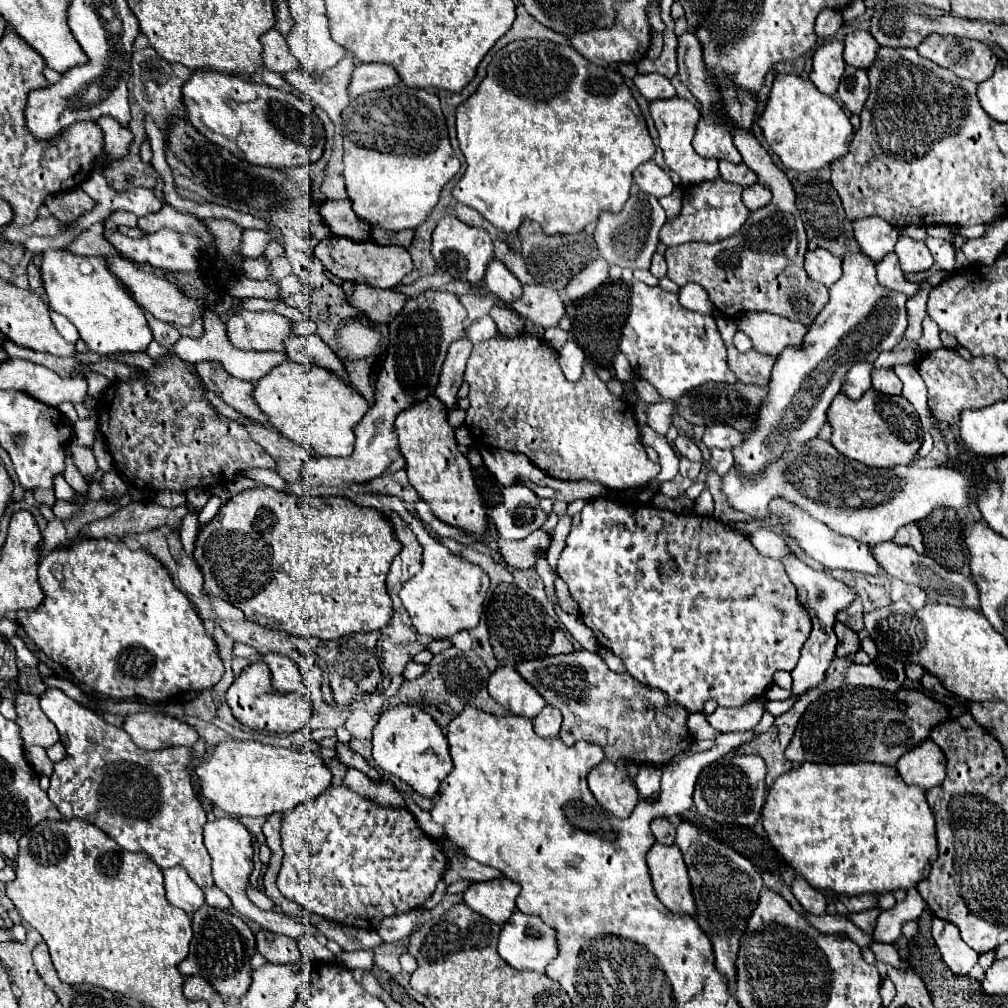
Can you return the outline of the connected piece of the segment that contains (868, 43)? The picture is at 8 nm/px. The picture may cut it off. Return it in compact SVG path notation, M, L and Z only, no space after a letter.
M854 30L844 38L844 60L854 68L868 68L878 56L878 42L868 30Z

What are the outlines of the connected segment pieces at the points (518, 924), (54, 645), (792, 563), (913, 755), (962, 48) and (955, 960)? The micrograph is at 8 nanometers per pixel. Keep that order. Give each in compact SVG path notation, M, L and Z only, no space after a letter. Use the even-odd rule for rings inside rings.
M516 910L502 926L500 938L498 938L498 954L516 970L534 970L534 972L544 972L548 962L556 958L558 954L558 944L556 944L556 932L546 926L538 916L528 916ZM528 930L534 930L536 936L530 936Z
M100 538L100 540L76 540L70 546L64 548L56 548L50 550L42 560L40 560L40 586L46 594L46 598L40 602L38 608L34 610L18 610L16 614L16 622L22 626L22 630L28 634L28 638L54 662L66 666L70 670L70 674L82 684L86 686L90 692L98 692L102 696L108 698L134 698L140 696L148 702L158 702L158 700L168 700L172 696L176 696L178 692L186 692L186 690L206 690L212 688L224 674L224 664L222 658L218 654L218 646L216 642L206 634L206 628L202 624L202 618L198 616L196 608L192 606L192 602L186 598L184 592L180 592L176 588L176 584L172 582L172 576L168 574L166 566L156 560L152 554L148 554L146 550L138 548L138 550L130 550L120 538Z
M786 554L782 558L782 564L784 564L784 570L790 576L792 584L796 586L798 602L806 608L806 612L812 618L812 632L810 632L810 638L806 640L806 644L802 646L802 656L800 656L796 668L792 670L792 678L794 678L792 690L782 690L778 686L770 686L766 690L766 698L774 698L774 700L786 700L786 698L790 698L794 694L800 696L800 694L804 694L806 690L818 686L824 680L824 672L828 670L828 666L830 666L830 662L834 658L834 652L836 652L836 634L834 634L836 614L840 610L848 608L854 602L854 598L856 598L856 590L854 588L846 586L842 580L834 578L828 572L812 570L802 560L798 560L794 554Z
M926 740L914 750L906 752L896 764L906 784L930 790L946 778L946 756L934 740Z
M930 34L916 50L938 66L952 70L960 78L974 80L976 84L988 80L998 64L998 56L984 42L948 34Z
M934 918L932 920L932 938L936 940L936 946L942 954L942 960L948 964L952 972L968 974L972 966L978 962L978 954L960 938L958 926Z

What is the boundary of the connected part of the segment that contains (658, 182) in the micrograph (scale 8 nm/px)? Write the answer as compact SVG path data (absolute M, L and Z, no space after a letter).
M648 160L646 164L634 170L634 182L642 192L652 194L656 198L664 198L674 190L674 182L668 172L662 170L654 160Z

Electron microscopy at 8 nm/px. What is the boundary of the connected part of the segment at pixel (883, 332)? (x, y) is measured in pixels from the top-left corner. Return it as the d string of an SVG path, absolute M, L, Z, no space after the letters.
M846 252L842 276L830 288L830 300L808 328L800 350L786 348L772 370L768 396L762 402L752 432L742 446L734 448L738 470L746 476L756 474L768 462L786 452L786 442L808 442L826 424L826 410L840 392L844 374L856 362L874 362L882 350L894 350L908 326L906 296L888 290L876 280L876 262L860 252Z

